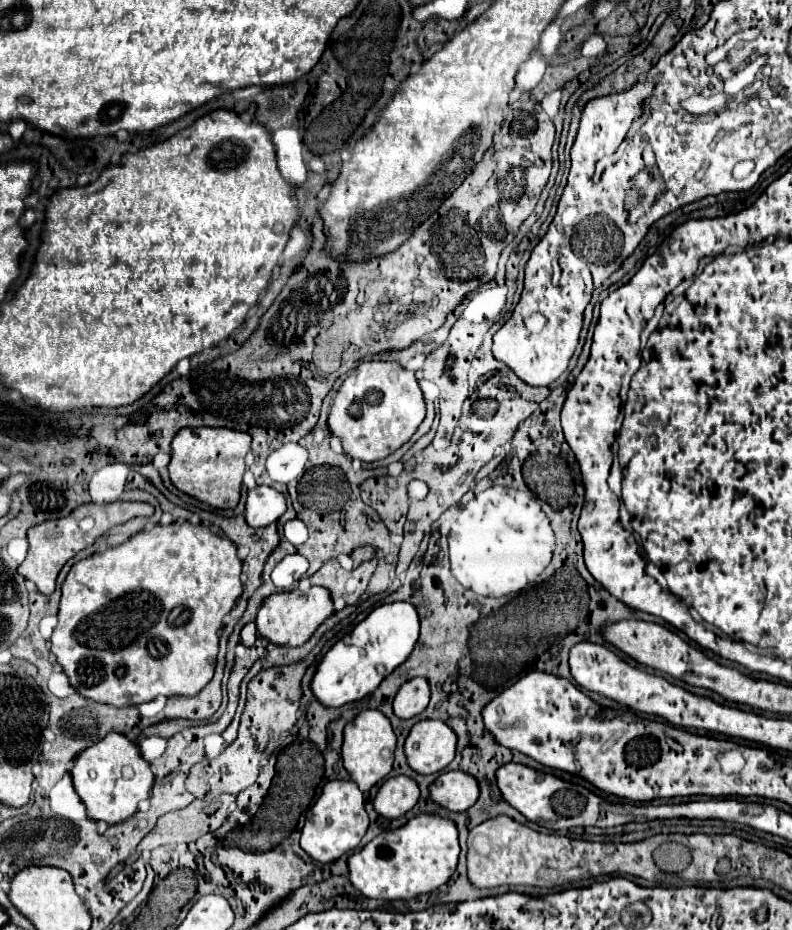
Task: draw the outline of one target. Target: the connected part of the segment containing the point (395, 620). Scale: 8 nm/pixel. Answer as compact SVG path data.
M386 603L376 607L364 621L360 621L352 633L344 635L318 663L312 679L312 691L316 699L326 707L342 707L344 703L360 701L370 695L398 665L402 665L420 635L418 609L412 603Z

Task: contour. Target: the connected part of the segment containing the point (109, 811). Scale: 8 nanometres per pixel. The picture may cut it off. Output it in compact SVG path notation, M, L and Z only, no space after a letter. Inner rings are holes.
M110 733L96 745L82 751L70 771L74 789L86 805L88 817L94 821L106 821L108 825L126 821L138 809L142 799L148 799L154 785L154 773L150 765L140 757L140 749L122 733Z

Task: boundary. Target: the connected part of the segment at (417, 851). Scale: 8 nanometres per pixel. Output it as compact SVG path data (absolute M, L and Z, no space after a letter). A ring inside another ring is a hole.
M416 815L404 827L380 833L348 859L350 885L370 899L414 899L448 883L460 855L456 825L434 815Z

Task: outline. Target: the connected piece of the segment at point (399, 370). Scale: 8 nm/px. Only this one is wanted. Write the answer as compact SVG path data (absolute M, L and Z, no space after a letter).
M396 361L360 363L338 389L328 417L330 433L342 439L344 451L352 459L380 461L400 449L426 417L426 401L418 379Z

